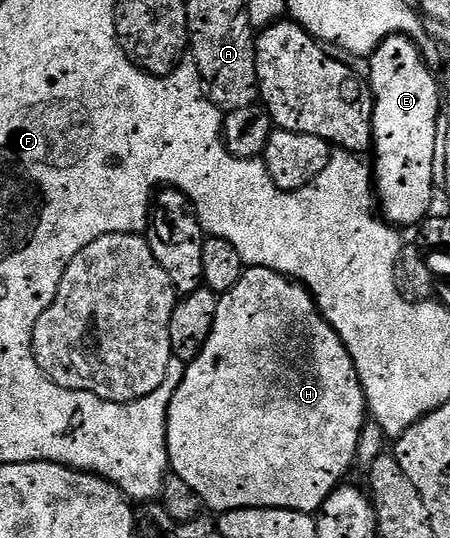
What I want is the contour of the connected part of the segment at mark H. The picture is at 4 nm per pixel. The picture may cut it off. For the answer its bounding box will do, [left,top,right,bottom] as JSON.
[167,266,369,515]

